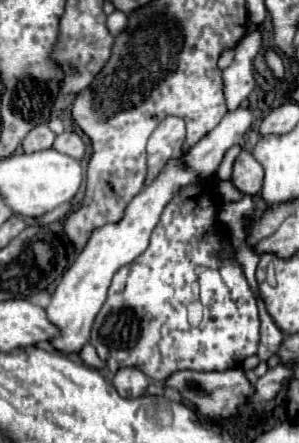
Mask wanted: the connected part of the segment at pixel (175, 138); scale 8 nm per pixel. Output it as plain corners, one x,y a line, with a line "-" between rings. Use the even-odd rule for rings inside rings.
168,116
166,120
162,120
158,124
158,128
152,132
152,136
148,138
148,174
144,180
144,186
152,184
156,180
156,176
164,170
164,166
168,164
168,160
172,158
180,158
182,156
182,140
184,140
186,128
184,128
184,120
176,118
176,116

